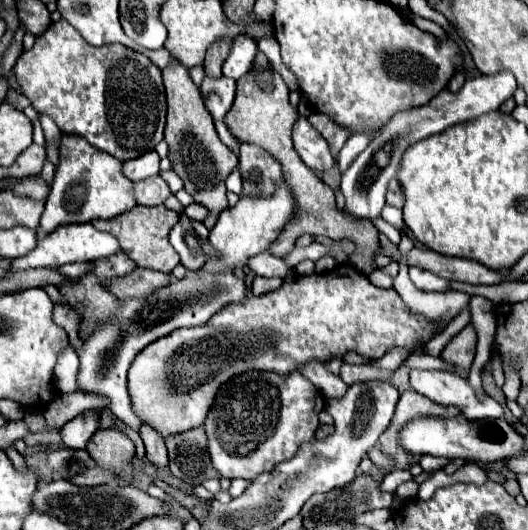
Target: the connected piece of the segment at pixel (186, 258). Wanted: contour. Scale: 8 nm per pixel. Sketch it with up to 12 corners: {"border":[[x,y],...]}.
{"border":[[182,214],[170,244],[188,270],[212,252],[208,228]]}

